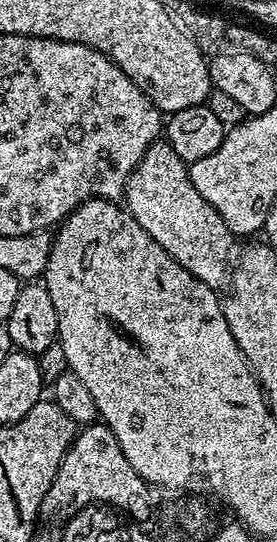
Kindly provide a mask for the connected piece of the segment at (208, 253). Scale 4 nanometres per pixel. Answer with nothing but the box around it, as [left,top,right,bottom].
[124,140,232,288]

